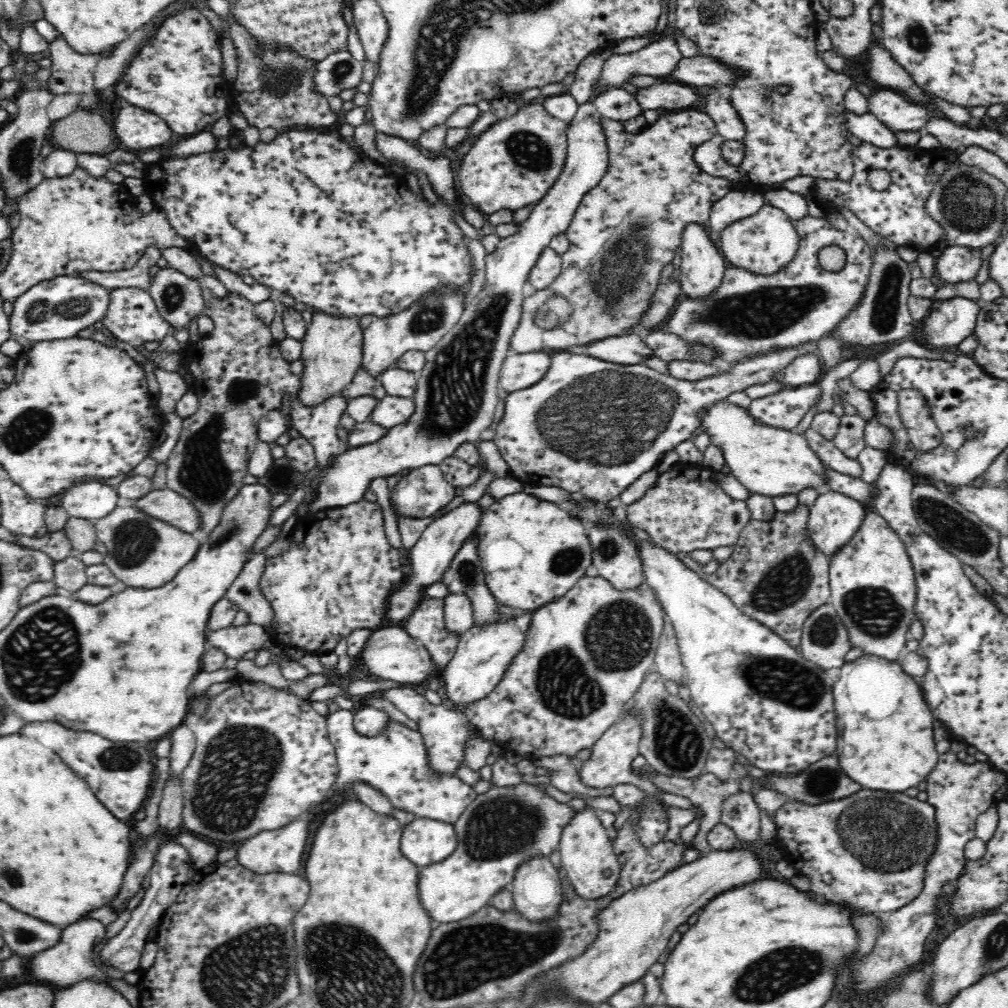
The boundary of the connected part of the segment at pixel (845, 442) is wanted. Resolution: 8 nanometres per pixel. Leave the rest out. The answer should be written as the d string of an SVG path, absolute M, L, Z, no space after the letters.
M844 415L840 418L840 426L833 443L848 457L856 459L867 447L865 426L867 421L860 415Z

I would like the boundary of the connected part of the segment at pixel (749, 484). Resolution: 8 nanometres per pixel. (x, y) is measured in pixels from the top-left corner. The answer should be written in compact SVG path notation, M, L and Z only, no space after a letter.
M727 399L710 404L698 417L700 427L710 437L710 444L722 451L731 474L750 493L773 497L779 494L797 494L807 486L825 489L821 458L810 448L807 439L798 435L795 430L776 428L759 422L747 408L735 405Z

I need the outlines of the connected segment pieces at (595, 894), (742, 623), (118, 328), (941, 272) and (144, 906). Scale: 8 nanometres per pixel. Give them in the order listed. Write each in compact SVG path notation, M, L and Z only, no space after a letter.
M585 806L582 810L574 812L572 820L562 830L559 840L561 866L565 868L567 878L575 891L586 900L606 896L612 892L620 878L620 863L614 854L613 842L610 841L600 816L596 815L593 809Z
M640 546L647 587L654 590L664 615L673 624L681 660L686 670L693 708L710 720L715 734L750 766L775 774L799 772L836 750L838 731L833 697L834 679L826 670L802 657L765 624L744 614L732 599L705 582L664 548Z
M122 287L115 288L110 295L108 314L106 314L106 318L101 320L104 322L107 334L128 342L139 351L142 351L141 346L146 342L158 342L160 344L161 340L168 334L170 325L161 318L155 300L149 292L140 288Z
M945 246L935 261L935 274L942 282L958 283L972 280L982 264L982 248Z
M167 838L162 842L159 848L157 857L154 861L154 866L150 869L150 887L145 891L141 902L130 913L130 918L120 933L112 938L101 950L100 958L104 960L104 964L114 966L118 970L124 972L141 972L140 958L142 950L148 943L148 934L152 930L154 924L159 924L159 920L165 913L165 910L176 902L180 890L190 880L194 868L190 862L190 853L179 842L172 838Z

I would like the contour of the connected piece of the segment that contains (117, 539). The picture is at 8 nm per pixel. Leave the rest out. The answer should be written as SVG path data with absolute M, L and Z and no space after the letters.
M117 506L114 512L93 523L97 541L105 552L103 563L130 588L152 589L170 584L176 574L194 560L201 546L192 534L147 516L134 506Z

